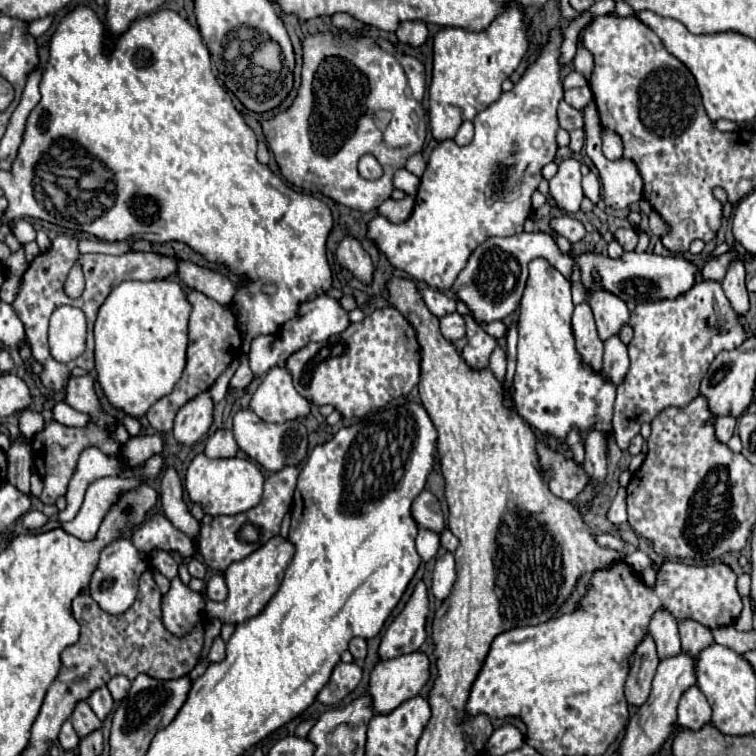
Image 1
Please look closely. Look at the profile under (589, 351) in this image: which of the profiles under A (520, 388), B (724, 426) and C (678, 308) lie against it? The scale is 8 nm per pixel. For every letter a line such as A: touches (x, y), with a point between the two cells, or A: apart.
A: touches (575, 345)
B: apart
C: apart

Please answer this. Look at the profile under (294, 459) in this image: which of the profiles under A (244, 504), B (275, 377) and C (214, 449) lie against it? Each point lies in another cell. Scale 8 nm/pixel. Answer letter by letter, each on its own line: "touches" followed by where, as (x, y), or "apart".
A: touches (254, 462)
B: touches (271, 422)
C: touches (235, 439)

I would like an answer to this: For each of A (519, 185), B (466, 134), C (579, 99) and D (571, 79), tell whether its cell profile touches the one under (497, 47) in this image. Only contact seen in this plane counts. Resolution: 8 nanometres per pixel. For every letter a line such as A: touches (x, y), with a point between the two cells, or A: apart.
A: touches (487, 106)
B: touches (461, 125)
C: apart
D: apart

